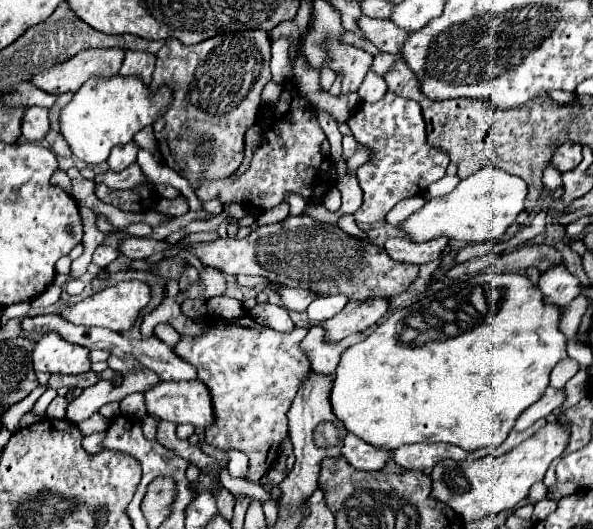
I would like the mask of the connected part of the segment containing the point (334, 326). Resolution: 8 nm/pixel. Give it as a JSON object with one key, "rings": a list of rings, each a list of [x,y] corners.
{"rings":[[[368,299],[366,303],[348,303],[338,315],[322,323],[324,341],[338,343],[348,335],[360,333],[382,319],[388,309],[388,299]]]}

